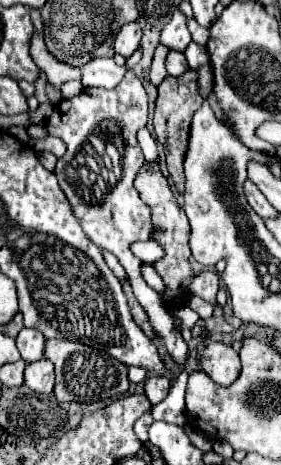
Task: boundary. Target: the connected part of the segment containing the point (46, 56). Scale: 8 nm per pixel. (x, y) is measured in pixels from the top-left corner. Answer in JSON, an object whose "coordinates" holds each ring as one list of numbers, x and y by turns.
{"coordinates":[[34,35,32,45,30,45,30,53,32,53,32,59,36,61,36,65,40,67,40,71,46,73,48,83,52,83,58,91,62,89,62,85,64,85,66,81,70,81,70,79,80,79,80,69,56,61,56,59,48,53,48,49,46,49,46,45,44,45,44,39,42,39,40,35]]}

